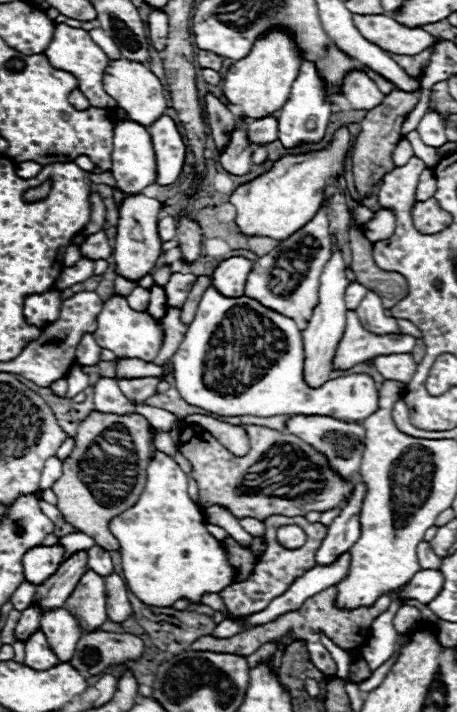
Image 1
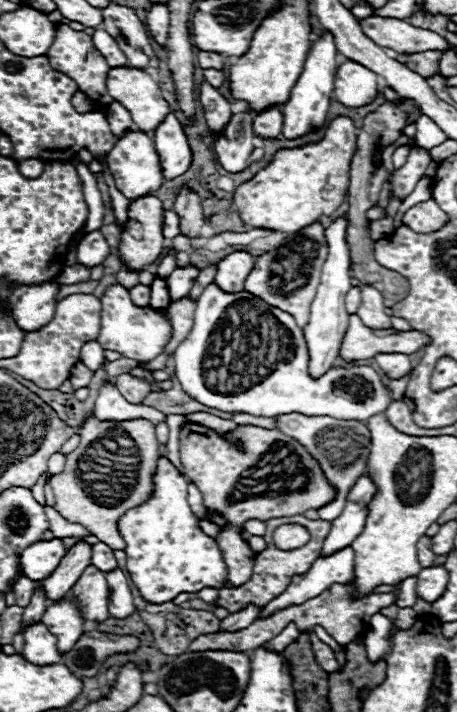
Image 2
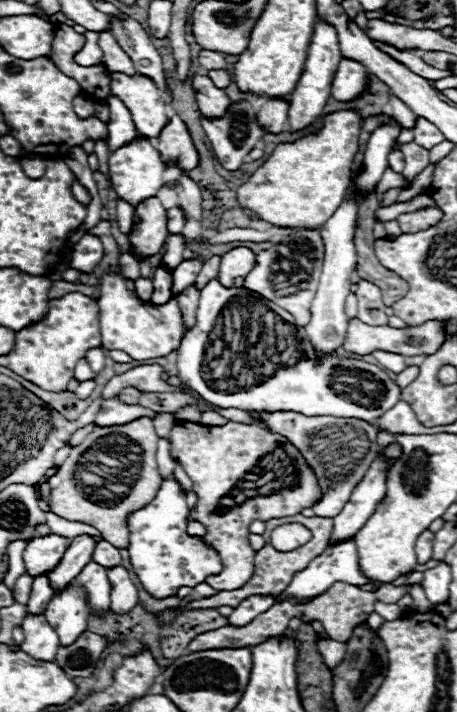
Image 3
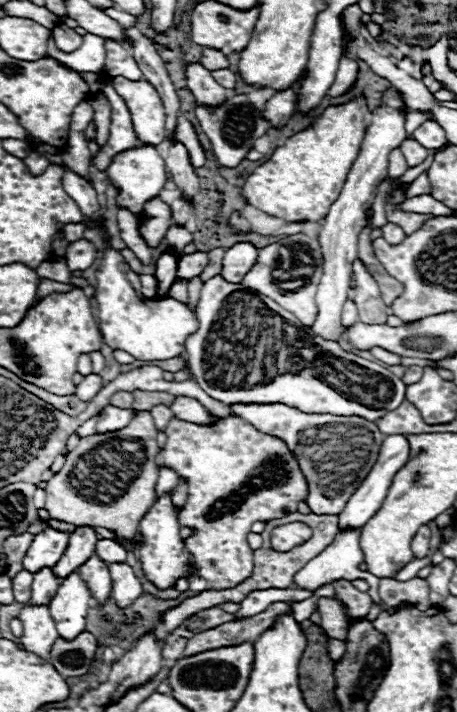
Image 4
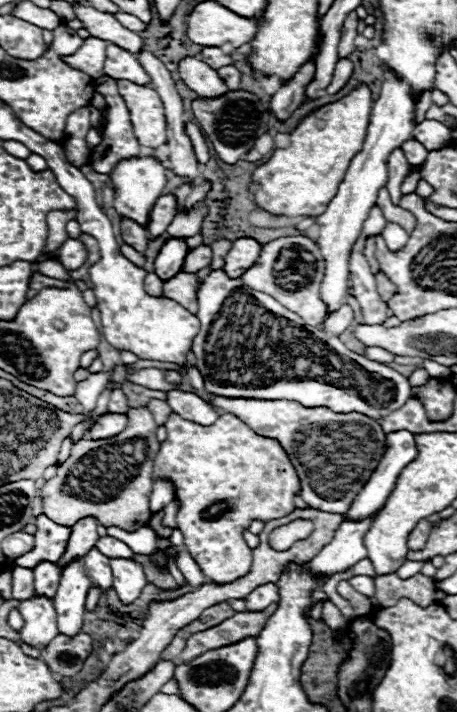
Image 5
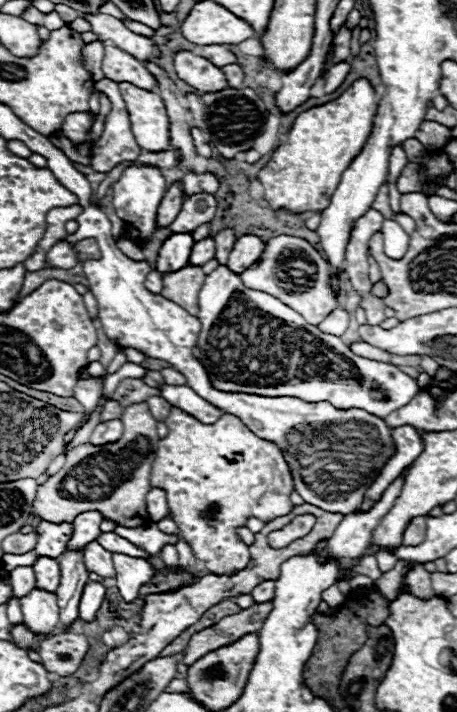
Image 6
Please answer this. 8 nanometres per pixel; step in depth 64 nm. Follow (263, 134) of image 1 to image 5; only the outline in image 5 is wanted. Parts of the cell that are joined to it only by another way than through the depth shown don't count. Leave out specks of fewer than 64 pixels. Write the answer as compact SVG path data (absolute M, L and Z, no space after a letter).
M308 60L288 82L282 84L282 88L272 96L270 100L270 108L274 112L276 118L280 120L286 120L304 100L304 90L308 86L308 82L312 82L314 78L314 72L316 72L316 66L314 66L314 60Z

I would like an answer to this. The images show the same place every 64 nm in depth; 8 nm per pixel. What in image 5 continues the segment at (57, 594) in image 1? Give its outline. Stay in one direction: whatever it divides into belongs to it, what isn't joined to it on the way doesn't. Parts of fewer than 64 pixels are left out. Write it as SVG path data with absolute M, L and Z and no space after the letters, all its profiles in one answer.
M92 516L82 518L80 522L76 522L76 524L72 526L72 534L70 534L70 540L68 540L68 550L64 552L64 556L62 556L60 562L56 562L56 564L62 568L62 566L68 564L70 560L82 558L82 556L96 544L96 540L100 538L98 532L96 532L96 528L98 528L98 522L96 522L96 518L92 518Z

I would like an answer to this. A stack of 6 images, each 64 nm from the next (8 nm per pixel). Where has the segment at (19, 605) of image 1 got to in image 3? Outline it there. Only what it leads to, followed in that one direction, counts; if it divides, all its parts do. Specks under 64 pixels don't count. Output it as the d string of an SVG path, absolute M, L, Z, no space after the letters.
M22 574L14 584L14 600L18 604L26 604L28 598L30 598L30 590L32 590L32 576Z

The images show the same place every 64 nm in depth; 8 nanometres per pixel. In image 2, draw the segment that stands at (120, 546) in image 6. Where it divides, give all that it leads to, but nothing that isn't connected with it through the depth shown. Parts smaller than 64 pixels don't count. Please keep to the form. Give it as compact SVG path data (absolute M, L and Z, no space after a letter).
M98 542L92 546L92 564L96 568L100 568L102 572L110 572L118 566L118 562L114 558L114 550L110 546L106 546L104 542Z

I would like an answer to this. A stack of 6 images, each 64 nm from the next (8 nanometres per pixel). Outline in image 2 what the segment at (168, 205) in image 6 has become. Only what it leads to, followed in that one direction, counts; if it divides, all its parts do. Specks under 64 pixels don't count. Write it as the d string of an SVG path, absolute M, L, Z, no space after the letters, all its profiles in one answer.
M156 196L130 202L128 224L122 228L120 260L134 270L154 262L164 250L164 206Z

